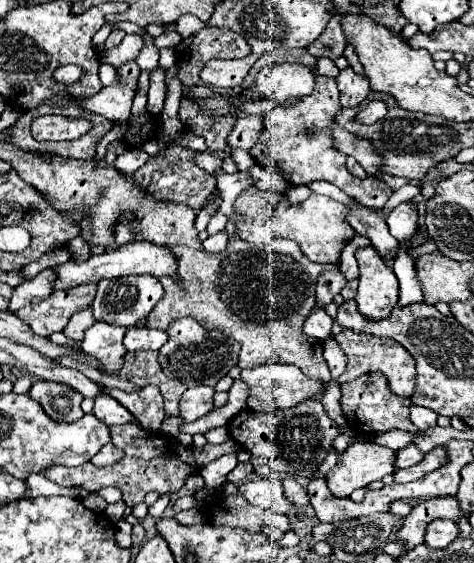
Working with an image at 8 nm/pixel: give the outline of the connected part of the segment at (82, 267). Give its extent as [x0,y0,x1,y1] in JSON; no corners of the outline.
[53,243,177,291]

